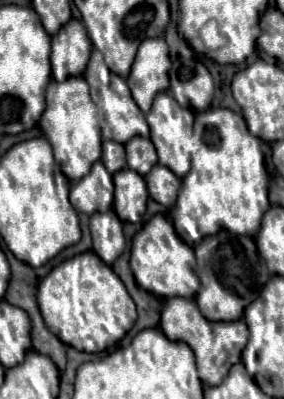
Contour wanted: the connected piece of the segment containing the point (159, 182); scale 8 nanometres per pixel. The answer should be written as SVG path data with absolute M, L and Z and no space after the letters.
M154 165L150 173L144 177L148 193L154 201L158 201L164 207L172 207L176 203L176 195L180 189L180 179L162 165Z

